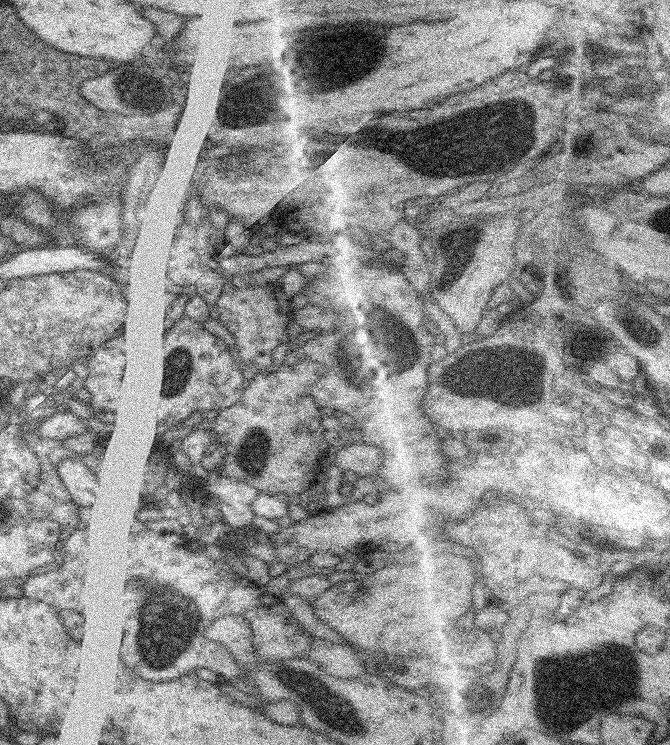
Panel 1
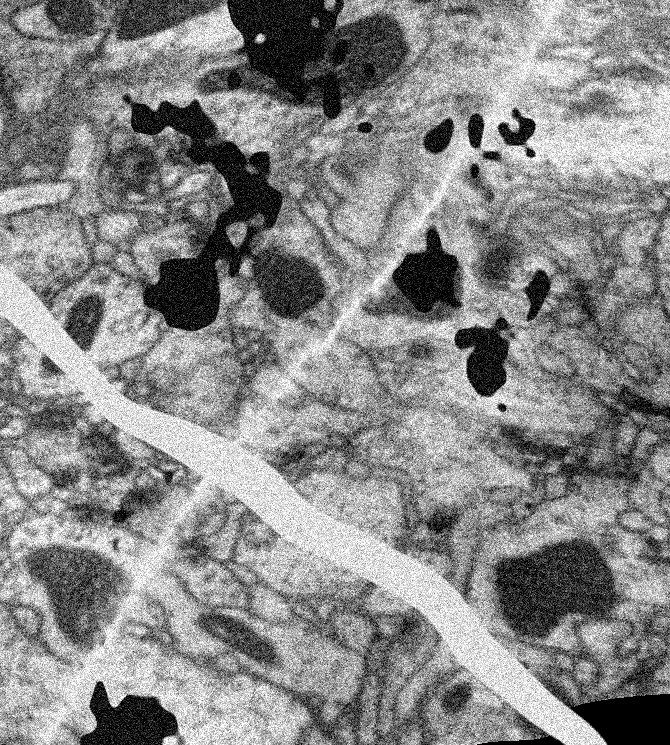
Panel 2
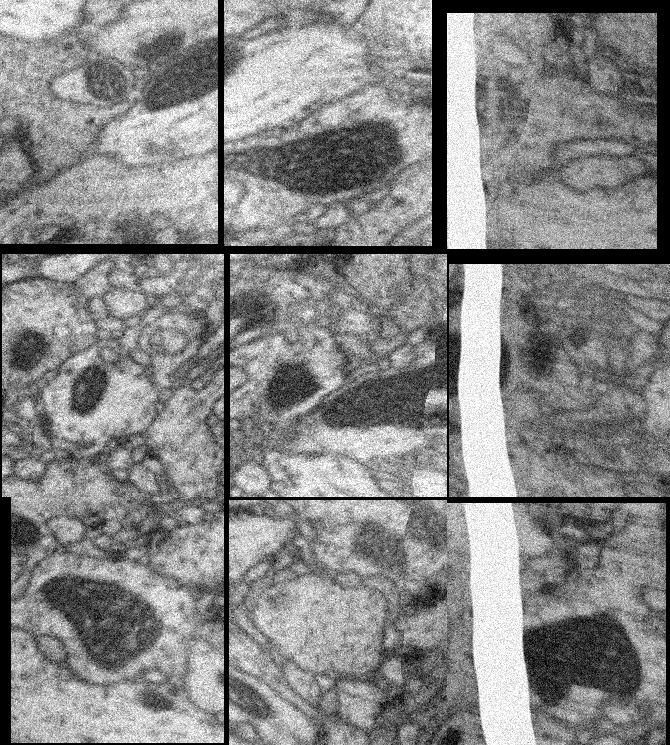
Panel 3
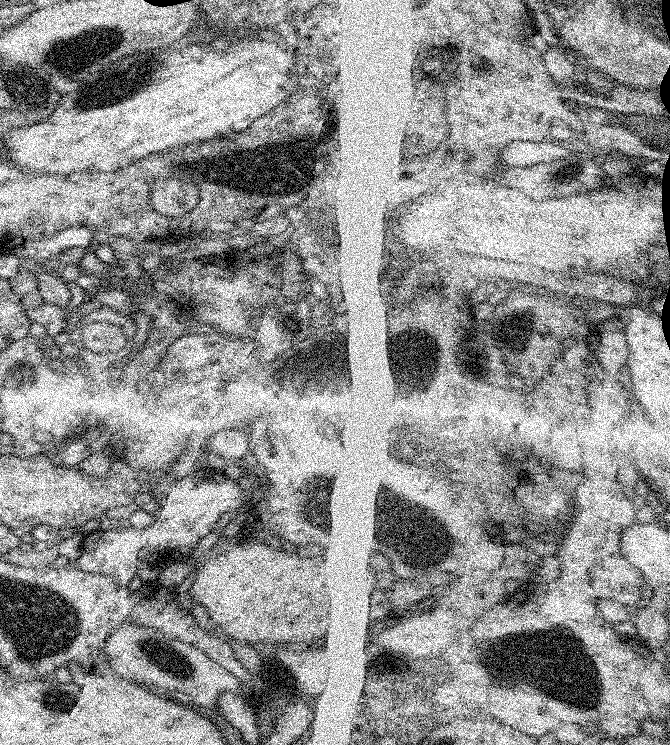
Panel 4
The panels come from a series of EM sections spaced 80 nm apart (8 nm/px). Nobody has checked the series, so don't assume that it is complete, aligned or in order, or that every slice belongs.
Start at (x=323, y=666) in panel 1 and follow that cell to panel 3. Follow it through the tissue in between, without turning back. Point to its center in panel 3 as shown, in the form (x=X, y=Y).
(x=303, y=683)

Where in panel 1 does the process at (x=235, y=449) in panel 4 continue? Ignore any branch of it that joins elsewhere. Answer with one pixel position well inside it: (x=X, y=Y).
(x=360, y=458)

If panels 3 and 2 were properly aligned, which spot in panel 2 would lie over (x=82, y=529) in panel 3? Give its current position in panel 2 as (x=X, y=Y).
(x=55, y=491)

